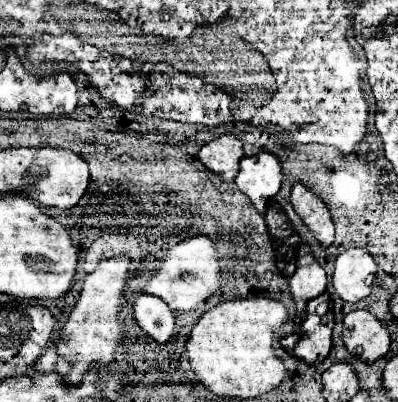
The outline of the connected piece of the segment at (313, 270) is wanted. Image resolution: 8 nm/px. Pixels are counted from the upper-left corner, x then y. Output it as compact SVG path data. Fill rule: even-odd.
M317 261L303 267L299 265L293 277L289 279L289 291L297 311L303 311L311 299L325 293L325 287L327 287L327 275Z

